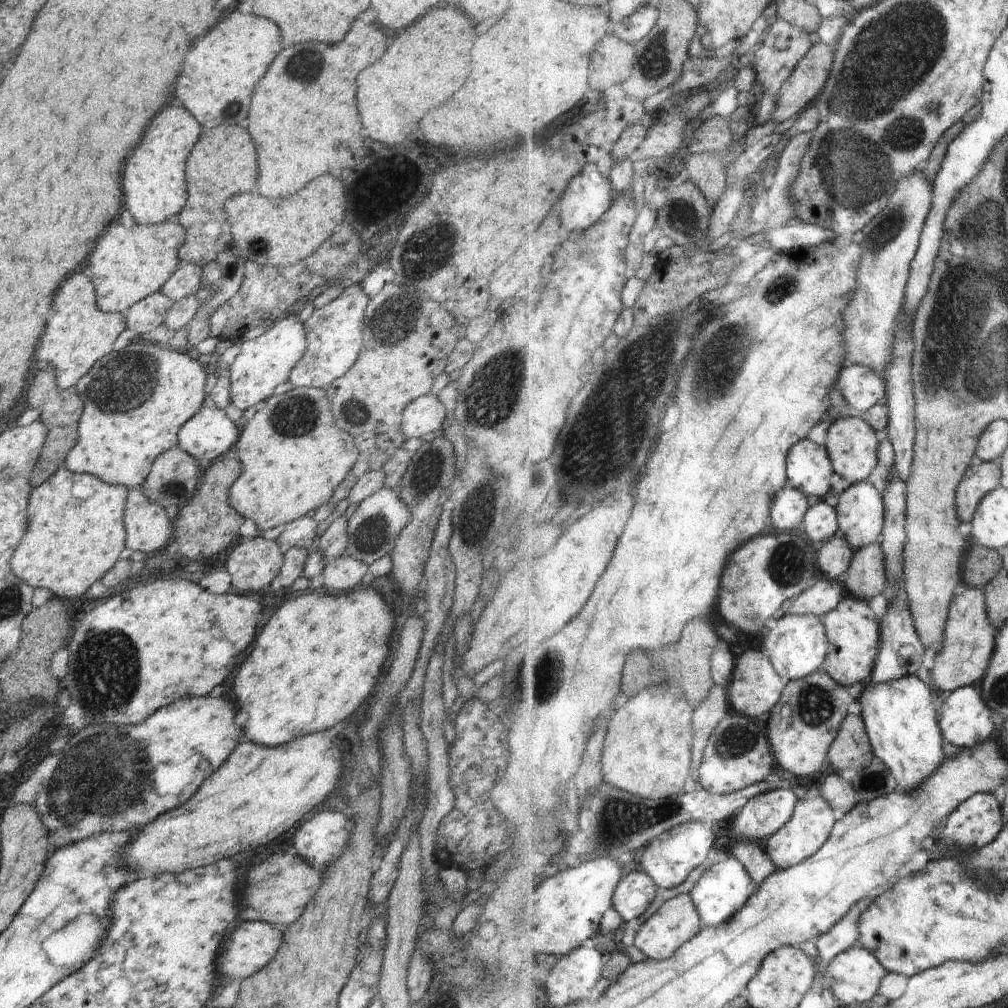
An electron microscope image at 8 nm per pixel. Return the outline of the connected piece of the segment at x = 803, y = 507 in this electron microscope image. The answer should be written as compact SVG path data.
M798 488L783 489L772 506L772 523L784 532L802 530L810 509L807 495Z

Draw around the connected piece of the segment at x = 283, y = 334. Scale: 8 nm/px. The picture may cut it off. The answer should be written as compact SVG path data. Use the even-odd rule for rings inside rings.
M288 316L278 321L258 338L244 340L240 345L240 354L227 372L231 380L230 403L242 411L250 407L260 407L273 396L274 389L279 384L289 380L290 372L306 350L306 332L297 316Z

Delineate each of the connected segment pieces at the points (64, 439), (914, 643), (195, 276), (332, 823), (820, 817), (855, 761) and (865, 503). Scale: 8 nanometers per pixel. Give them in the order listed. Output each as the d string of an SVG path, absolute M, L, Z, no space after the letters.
M51 366L47 370L42 368L42 370L38 370L34 374L26 398L28 399L30 409L37 409L41 413L39 422L47 431L40 457L37 459L36 466L31 471L29 479L30 487L34 489L41 486L62 468L66 456L77 443L77 425L83 412L83 405L74 387L70 389L58 388L55 372Z
M905 578L900 585L894 589L893 595L888 595L890 599L889 608L884 614L881 626L881 652L877 659L877 665L870 680L870 685L882 685L894 680L904 678L904 676L917 675L920 668L924 666L924 656L926 656L926 646L917 630L915 619L911 610L911 602L906 592Z
M180 262L177 270L159 292L173 303L195 296L199 288L201 270L198 266Z
M320 810L292 834L292 851L308 864L328 865L342 855L352 828L345 813Z
M806 798L800 799L797 810L780 832L777 832L772 838L765 842L767 851L771 854L774 862L780 869L788 869L800 865L807 858L812 858L818 854L826 842L833 836L834 827L837 825L840 816L836 810L823 798Z
M849 714L830 750L828 767L837 773L850 769L860 772L869 768L875 758L865 718Z
M865 481L845 490L837 512L841 533L855 551L881 541L887 511L884 494L874 484Z

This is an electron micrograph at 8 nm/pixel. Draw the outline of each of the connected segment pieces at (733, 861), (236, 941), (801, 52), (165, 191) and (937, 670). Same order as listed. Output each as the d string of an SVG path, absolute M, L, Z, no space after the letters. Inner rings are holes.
M732 855L729 859L706 869L691 894L694 898L694 904L698 906L698 912L702 916L704 929L706 929L730 922L748 904L750 897L760 892L760 889L761 884L752 878L745 863Z
M263 921L242 922L236 930L232 930L230 938L226 938L222 950L218 952L218 958L216 960L218 960L220 972L230 980L233 979L242 982L252 976L254 972L262 970L262 966L266 966L272 960L272 956L276 954L278 944L282 940L283 929Z
M779 18L771 27L772 29L768 32L766 39L762 40L753 51L754 70L766 89L763 99L757 104L752 103L753 123L761 125L765 125L772 120L784 84L791 78L798 64L806 58L814 46L808 32L786 20Z
M180 104L164 108L148 126L122 174L124 206L138 225L175 220L187 200L185 163L204 128Z
M965 586L951 607L943 650L938 652L932 676L942 696L952 694L963 687L980 686L987 676L997 650L998 628L989 618L985 592Z

